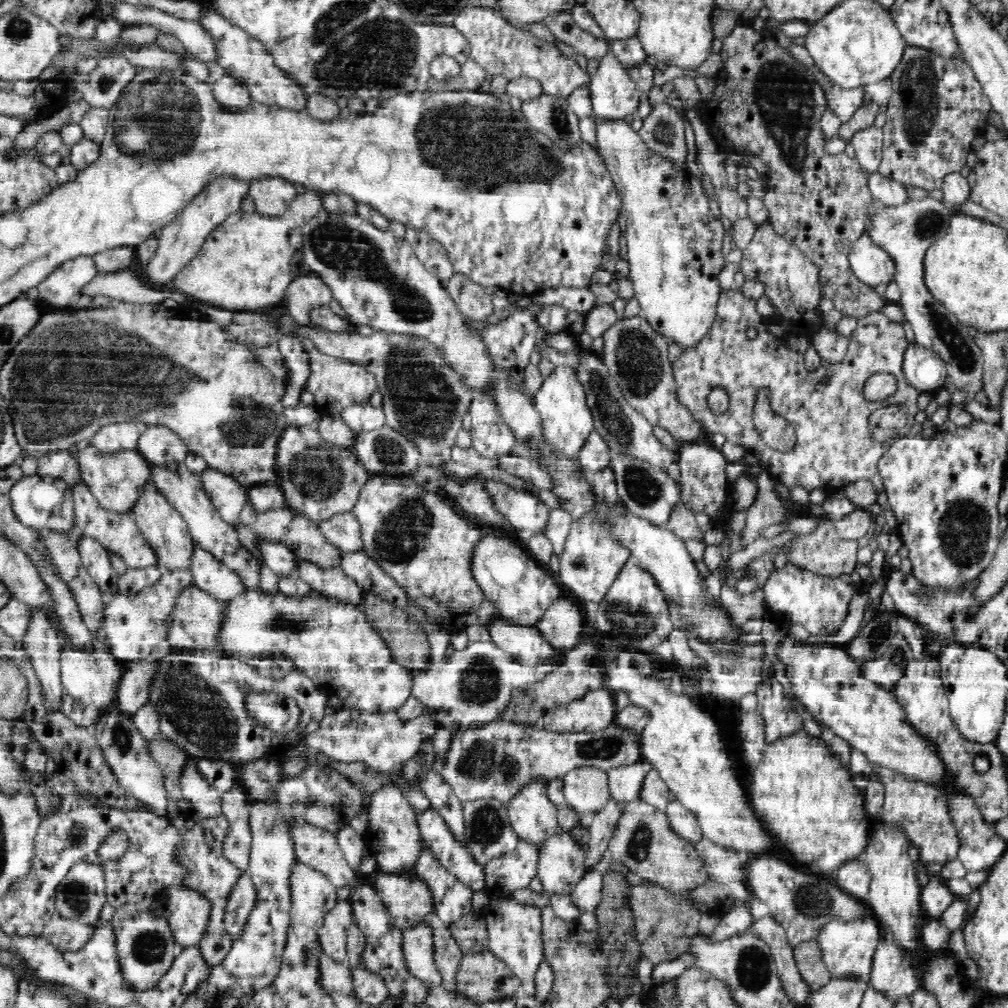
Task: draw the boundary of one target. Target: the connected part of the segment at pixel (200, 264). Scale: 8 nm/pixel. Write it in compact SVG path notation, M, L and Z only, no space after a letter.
M311 189L306 190L305 193L297 195L290 203L288 210L279 217L265 217L258 211L248 213L240 210L232 213L227 220L220 224L220 227L214 229L214 232L210 232L210 236L206 238L206 242L196 256L175 276L173 282L176 290L184 293L200 306L211 305L233 312L253 311L282 305L288 284L292 282L290 260L295 251L288 241L288 234L290 234L290 230L304 226L314 215L323 210L321 194L322 192Z

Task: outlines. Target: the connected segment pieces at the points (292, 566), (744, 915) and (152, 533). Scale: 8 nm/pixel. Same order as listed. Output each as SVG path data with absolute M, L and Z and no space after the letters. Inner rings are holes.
M258 536L257 549L264 559L264 563L272 569L274 575L283 577L296 574L298 566L298 557L292 553L284 543L273 543Z
M748 900L732 908L725 917L720 918L720 923L710 935L712 941L724 941L734 936L742 935L751 929L755 922L751 914Z
M148 480L147 487L144 488L144 496L136 500L136 506L128 513L150 543L153 552L156 552L158 568L162 571L192 570L192 554L196 544L182 515L157 491L152 480Z

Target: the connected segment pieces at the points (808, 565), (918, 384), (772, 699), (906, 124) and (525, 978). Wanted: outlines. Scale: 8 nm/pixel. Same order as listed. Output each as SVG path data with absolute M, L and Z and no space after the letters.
M820 519L818 528L814 534L800 536L796 544L792 544L788 550L788 561L792 562L797 568L810 571L817 575L839 577L841 574L850 574L855 570L857 563L857 543L841 539L836 532L834 522L828 519Z
M918 344L907 346L903 373L920 392L936 393L948 381L946 363L932 349Z
M776 679L762 681L755 693L758 697L758 714L764 719L767 744L803 729L802 716L785 698L783 685Z
M907 45L900 64L894 69L894 73L889 78L892 82L893 94L887 102L886 121L882 128L883 136L883 148L882 148L882 160L880 160L879 173L892 180L898 181L905 186L914 186L914 188L924 188L924 190L931 191L935 188L942 188L943 180L946 176L952 173L963 173L966 171L966 158L970 154L970 142L978 136L983 135L984 129L988 126L988 112L991 110L991 104L989 98L984 95L980 82L975 78L971 66L967 64L965 60L959 57L946 57L942 53L932 52L931 49L924 48L921 45Z
M490 899L490 903L487 905L487 907L484 907L482 909L481 913L483 914L487 925L487 932L489 937L489 952L492 952L498 958L504 960L508 968L512 970L512 973L516 974L516 978L520 980L520 985L522 985L521 992L523 994L534 997L535 974L538 971L540 964L542 964L542 962L544 961L544 950L542 941L542 911L540 911L538 907L534 907L532 905L519 904L519 902L516 902L513 899Z

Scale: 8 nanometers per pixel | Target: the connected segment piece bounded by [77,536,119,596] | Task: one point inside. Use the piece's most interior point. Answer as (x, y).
(94, 556)

